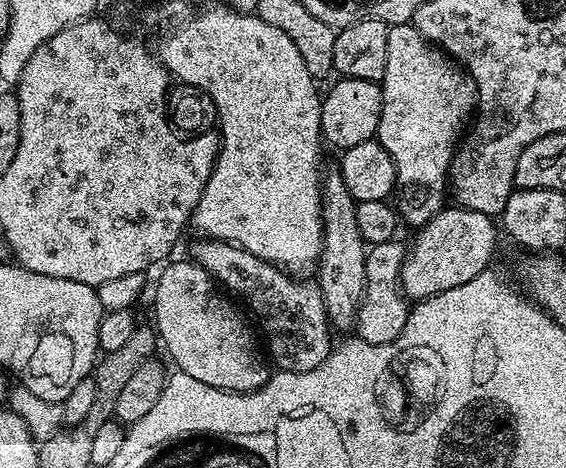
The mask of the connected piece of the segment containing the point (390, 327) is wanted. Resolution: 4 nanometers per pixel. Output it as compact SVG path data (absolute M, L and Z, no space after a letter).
M393 240L370 246L369 256L365 263L365 291L355 316L354 332L371 345L389 343L393 339L397 339L397 335L401 335L401 331L405 331L409 312L408 306L403 306L405 293L401 280L405 249L399 244L398 240Z

